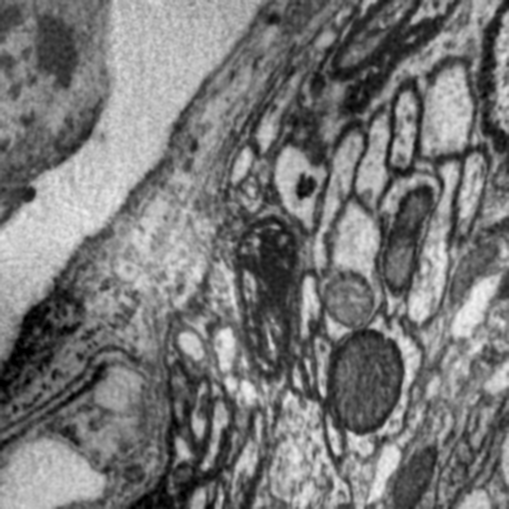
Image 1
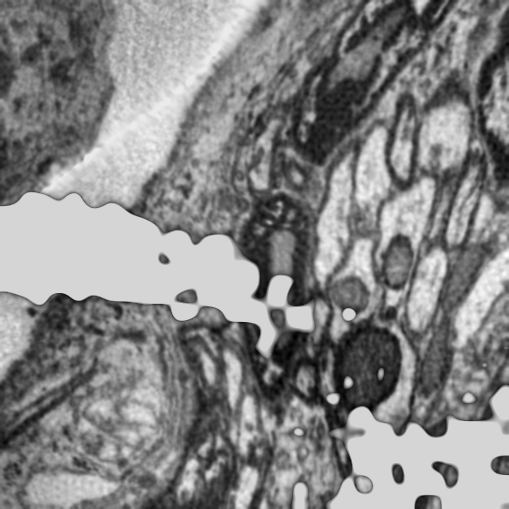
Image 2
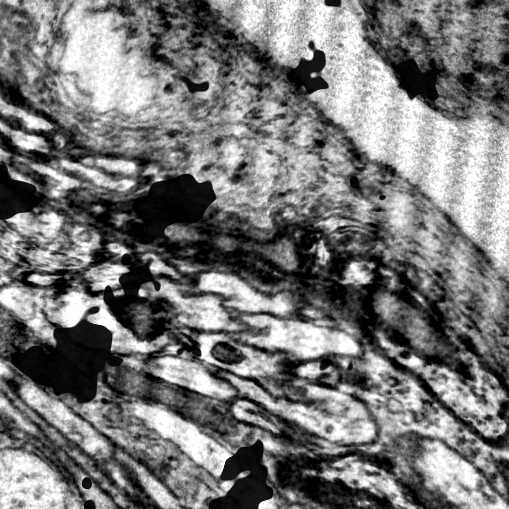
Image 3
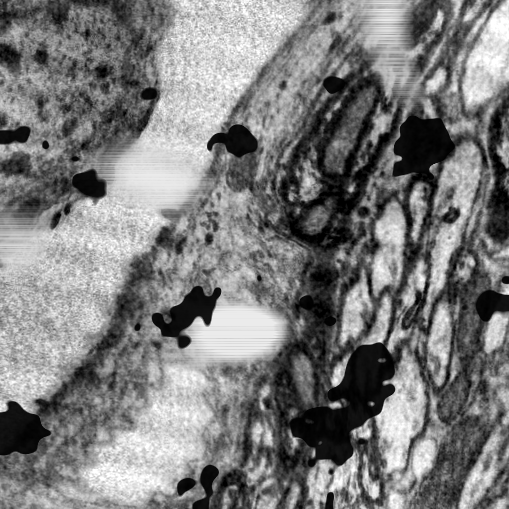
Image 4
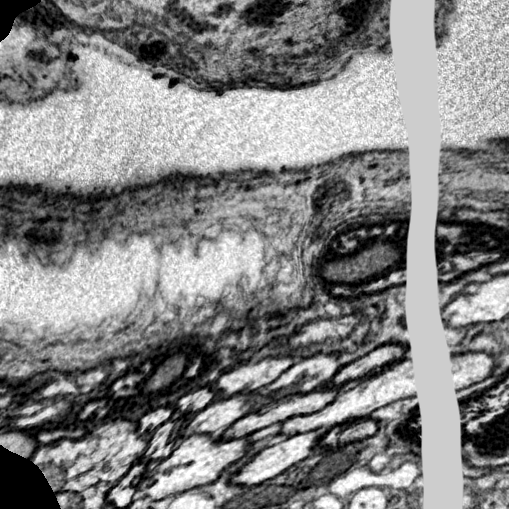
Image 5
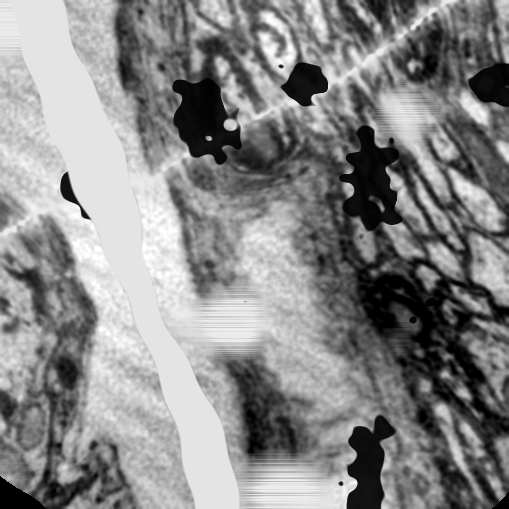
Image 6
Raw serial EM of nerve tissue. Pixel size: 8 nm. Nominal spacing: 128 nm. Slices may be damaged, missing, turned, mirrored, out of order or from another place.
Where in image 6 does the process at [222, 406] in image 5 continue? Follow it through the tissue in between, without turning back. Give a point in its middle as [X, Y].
[440, 254]

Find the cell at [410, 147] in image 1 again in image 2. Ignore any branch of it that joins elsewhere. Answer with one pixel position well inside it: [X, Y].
[401, 156]

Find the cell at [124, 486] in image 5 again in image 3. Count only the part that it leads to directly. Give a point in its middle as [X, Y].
[36, 279]

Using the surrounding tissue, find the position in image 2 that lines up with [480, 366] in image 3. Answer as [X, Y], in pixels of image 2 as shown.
[369, 17]

